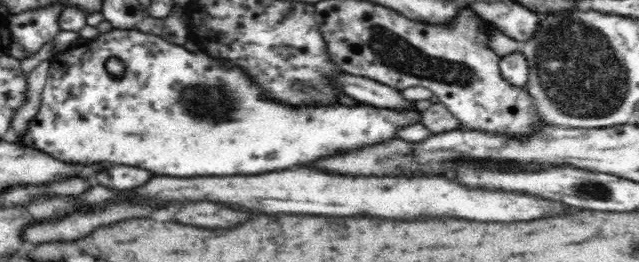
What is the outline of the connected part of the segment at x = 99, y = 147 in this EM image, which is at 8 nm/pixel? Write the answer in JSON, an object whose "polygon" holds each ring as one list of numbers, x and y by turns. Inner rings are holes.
{"polygon":[[136,28,133,29,111,29,106,33,100,33,98,37,91,39,84,45,67,48,65,51,57,52,49,59,50,65,46,84,41,92,41,106,37,116,31,120,27,134,19,138,19,142,35,146,39,150,45,150,53,154,59,160,67,162,113,162,113,164,127,164,127,166,139,166,145,168,153,174,163,174,163,176,233,176,233,174,261,174,261,172,273,172,273,170,285,170,291,166,299,164,309,164,311,160,331,156,337,150,351,150,383,140,395,138,395,130,399,126,407,126,411,122,419,120,420,112,395,112,395,110,383,110,383,108,373,108,373,106,319,106,319,108,291,108,283,106,279,102,263,100,259,94,261,90,253,86,253,82,243,74,241,68,221,68,225,59,209,58,209,54,193,54,185,50,183,46,171,44,168,40,163,40,161,36,150,33,143,33],[107,60,123,61,123,74,109,74,106,69]]}

